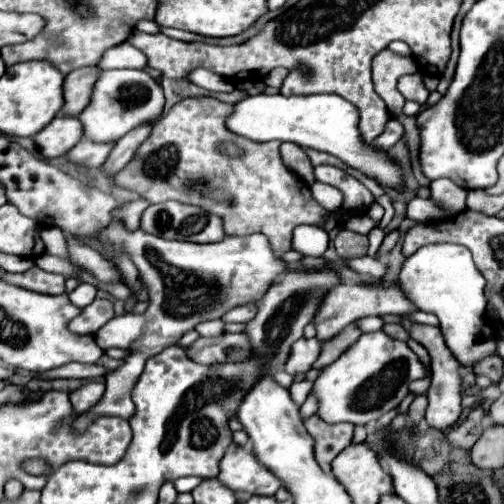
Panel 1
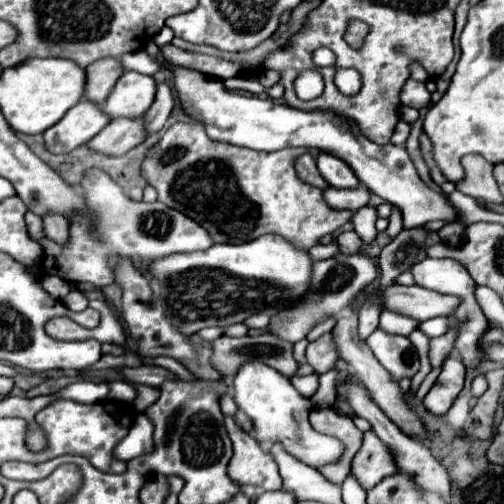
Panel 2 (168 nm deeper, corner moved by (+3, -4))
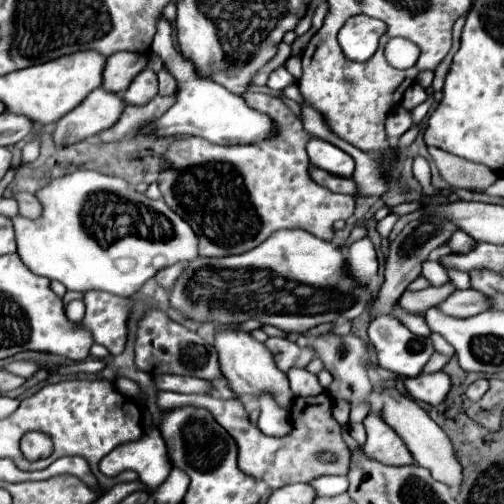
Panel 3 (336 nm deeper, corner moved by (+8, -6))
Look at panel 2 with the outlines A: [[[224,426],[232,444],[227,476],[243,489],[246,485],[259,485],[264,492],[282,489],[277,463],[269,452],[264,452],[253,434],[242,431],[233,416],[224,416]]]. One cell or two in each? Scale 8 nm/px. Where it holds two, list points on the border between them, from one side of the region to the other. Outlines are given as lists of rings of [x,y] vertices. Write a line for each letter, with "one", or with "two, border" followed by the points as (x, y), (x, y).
A: one

